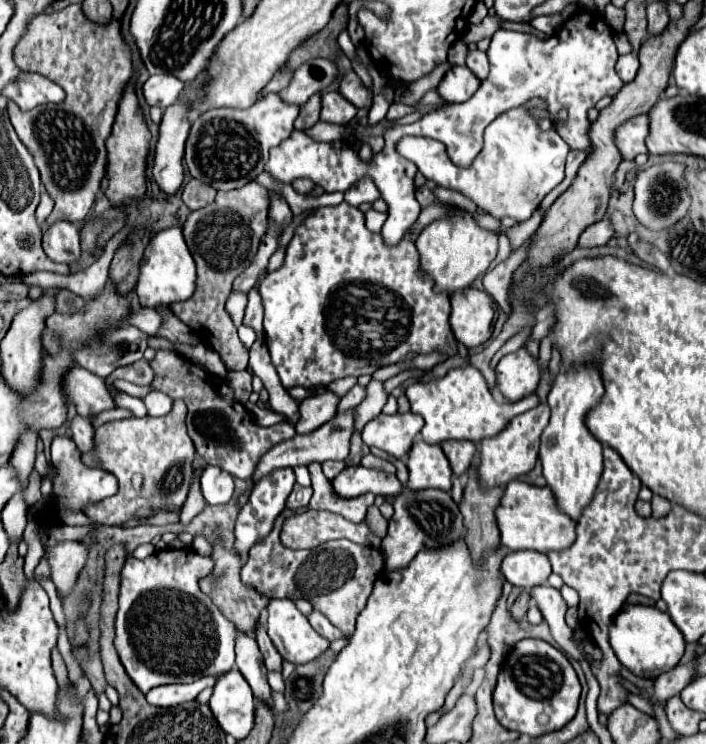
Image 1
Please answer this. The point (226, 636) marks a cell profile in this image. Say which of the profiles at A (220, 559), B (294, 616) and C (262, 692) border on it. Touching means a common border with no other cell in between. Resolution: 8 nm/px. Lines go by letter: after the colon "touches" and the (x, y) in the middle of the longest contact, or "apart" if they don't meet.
A: touches (210, 597)
B: apart
C: touches (234, 648)

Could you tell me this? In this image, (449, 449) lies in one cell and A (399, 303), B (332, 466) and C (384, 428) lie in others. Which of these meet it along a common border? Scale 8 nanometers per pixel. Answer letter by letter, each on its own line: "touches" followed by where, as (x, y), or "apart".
A: apart
B: apart
C: apart

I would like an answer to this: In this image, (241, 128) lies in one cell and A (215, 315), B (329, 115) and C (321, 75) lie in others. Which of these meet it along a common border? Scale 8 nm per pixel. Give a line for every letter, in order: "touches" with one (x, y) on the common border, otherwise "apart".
A: touches (236, 187)
B: apart
C: touches (286, 101)

